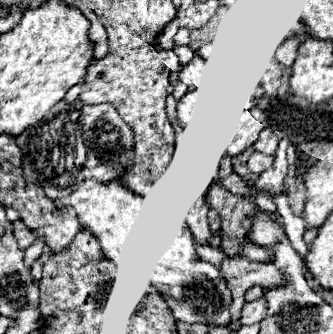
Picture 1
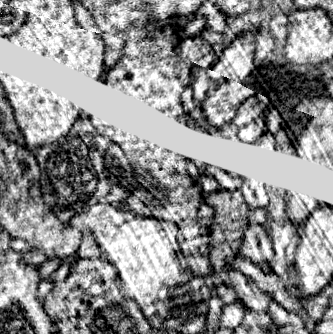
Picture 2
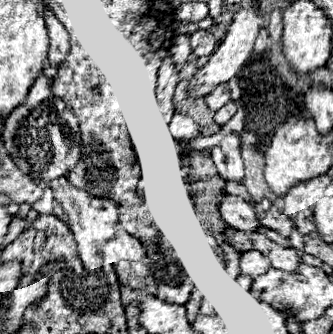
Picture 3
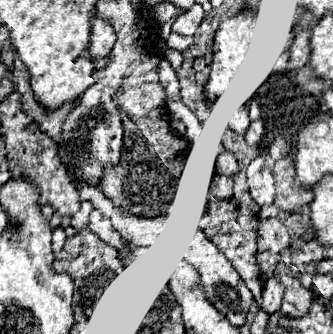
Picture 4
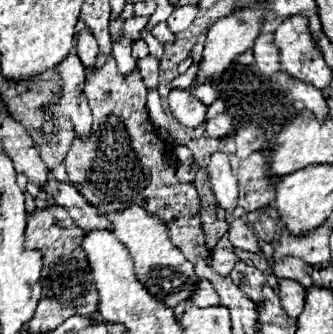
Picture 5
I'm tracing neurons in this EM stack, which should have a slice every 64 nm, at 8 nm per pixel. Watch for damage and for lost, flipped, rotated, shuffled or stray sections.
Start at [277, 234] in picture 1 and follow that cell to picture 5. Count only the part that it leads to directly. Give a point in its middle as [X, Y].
[241, 236]

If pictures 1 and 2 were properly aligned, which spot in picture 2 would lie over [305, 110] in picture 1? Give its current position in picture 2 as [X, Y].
[295, 75]

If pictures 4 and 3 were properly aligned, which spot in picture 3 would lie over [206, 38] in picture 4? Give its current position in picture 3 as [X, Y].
[222, 20]

